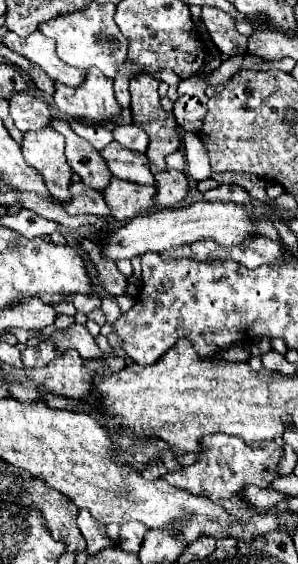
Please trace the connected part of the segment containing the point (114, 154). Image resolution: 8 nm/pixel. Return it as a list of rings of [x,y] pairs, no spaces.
[[[110,142],[100,154],[116,178],[132,180],[138,184],[154,184],[154,176],[148,168],[148,158],[144,154],[132,152],[118,142]]]

